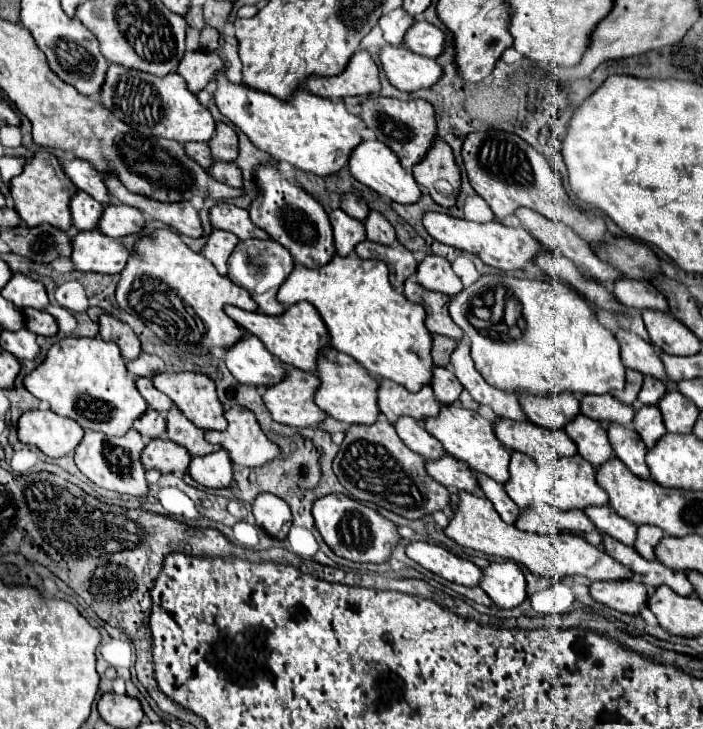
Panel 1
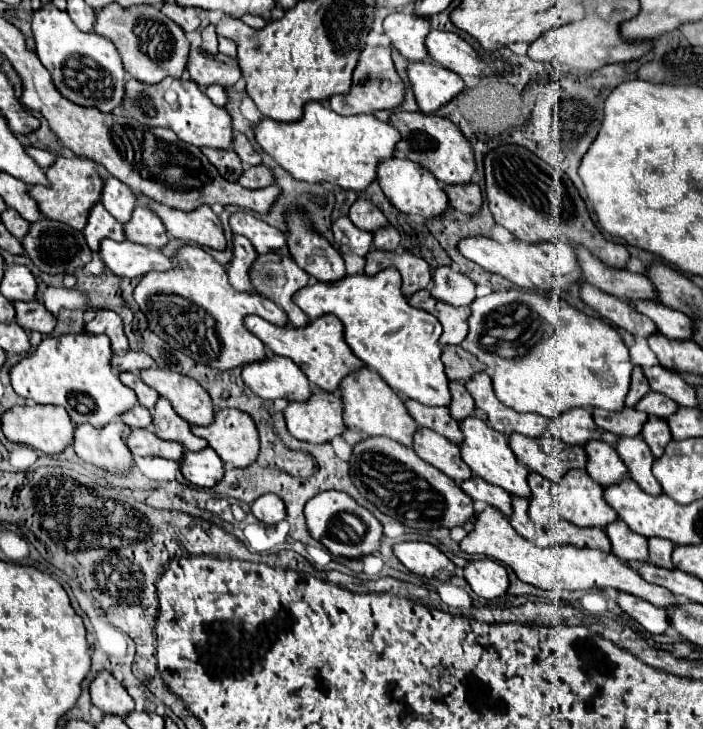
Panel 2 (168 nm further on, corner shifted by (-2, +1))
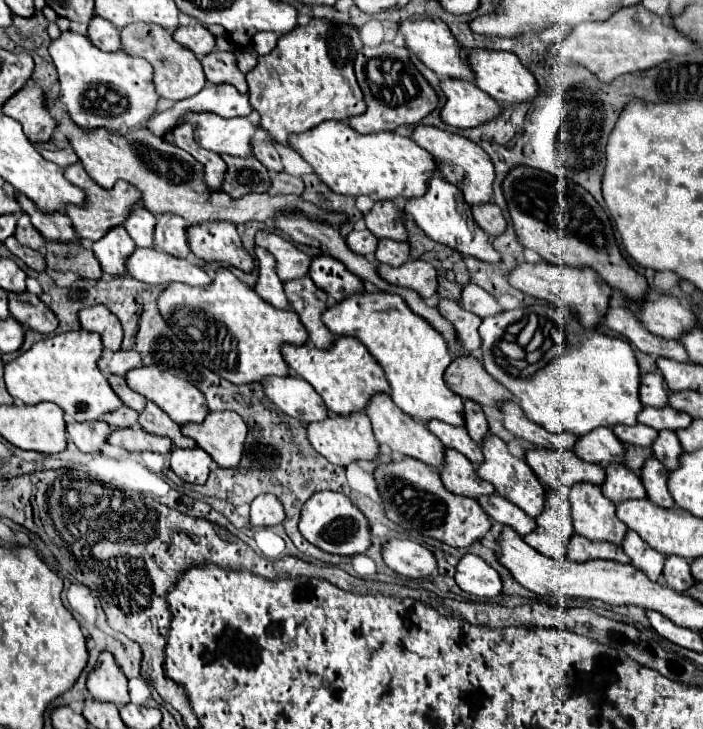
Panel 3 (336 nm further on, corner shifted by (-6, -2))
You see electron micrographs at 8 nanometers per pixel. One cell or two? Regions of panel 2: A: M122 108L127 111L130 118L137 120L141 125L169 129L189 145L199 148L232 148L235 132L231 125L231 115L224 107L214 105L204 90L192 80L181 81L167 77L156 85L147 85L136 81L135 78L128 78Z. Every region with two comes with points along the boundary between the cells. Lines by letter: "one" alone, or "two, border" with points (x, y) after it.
A: one

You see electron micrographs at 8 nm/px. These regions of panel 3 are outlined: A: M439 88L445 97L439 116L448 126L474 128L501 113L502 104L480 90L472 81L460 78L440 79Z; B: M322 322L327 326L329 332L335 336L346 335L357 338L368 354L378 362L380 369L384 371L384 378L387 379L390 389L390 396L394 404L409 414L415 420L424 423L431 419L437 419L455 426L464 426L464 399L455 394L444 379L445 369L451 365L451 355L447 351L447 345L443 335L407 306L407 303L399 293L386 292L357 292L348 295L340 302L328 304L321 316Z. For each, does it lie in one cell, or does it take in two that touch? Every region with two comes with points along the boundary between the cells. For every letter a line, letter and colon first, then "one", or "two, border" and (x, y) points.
A: one
B: one

